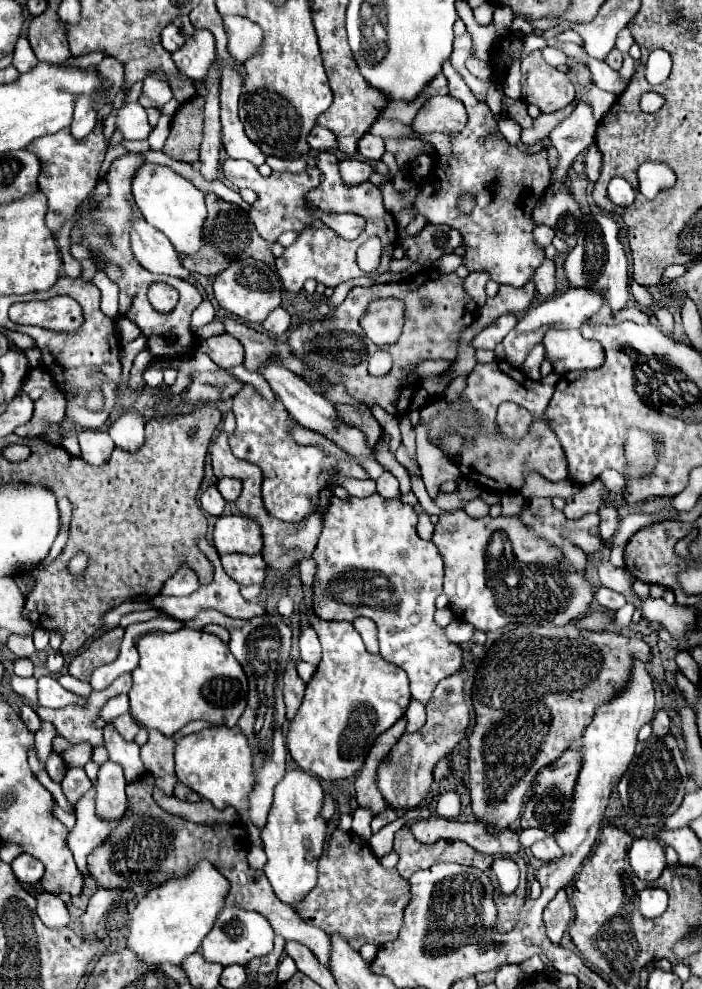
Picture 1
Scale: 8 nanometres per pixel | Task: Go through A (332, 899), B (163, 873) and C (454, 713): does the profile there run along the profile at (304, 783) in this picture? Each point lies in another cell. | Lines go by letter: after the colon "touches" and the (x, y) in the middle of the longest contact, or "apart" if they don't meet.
A: touches (316, 882)
B: touches (274, 892)
C: apart

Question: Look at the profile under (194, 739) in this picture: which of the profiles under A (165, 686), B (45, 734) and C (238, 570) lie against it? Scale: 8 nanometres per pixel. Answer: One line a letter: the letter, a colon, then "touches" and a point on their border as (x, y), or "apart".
A: touches (225, 724)
B: apart
C: apart

